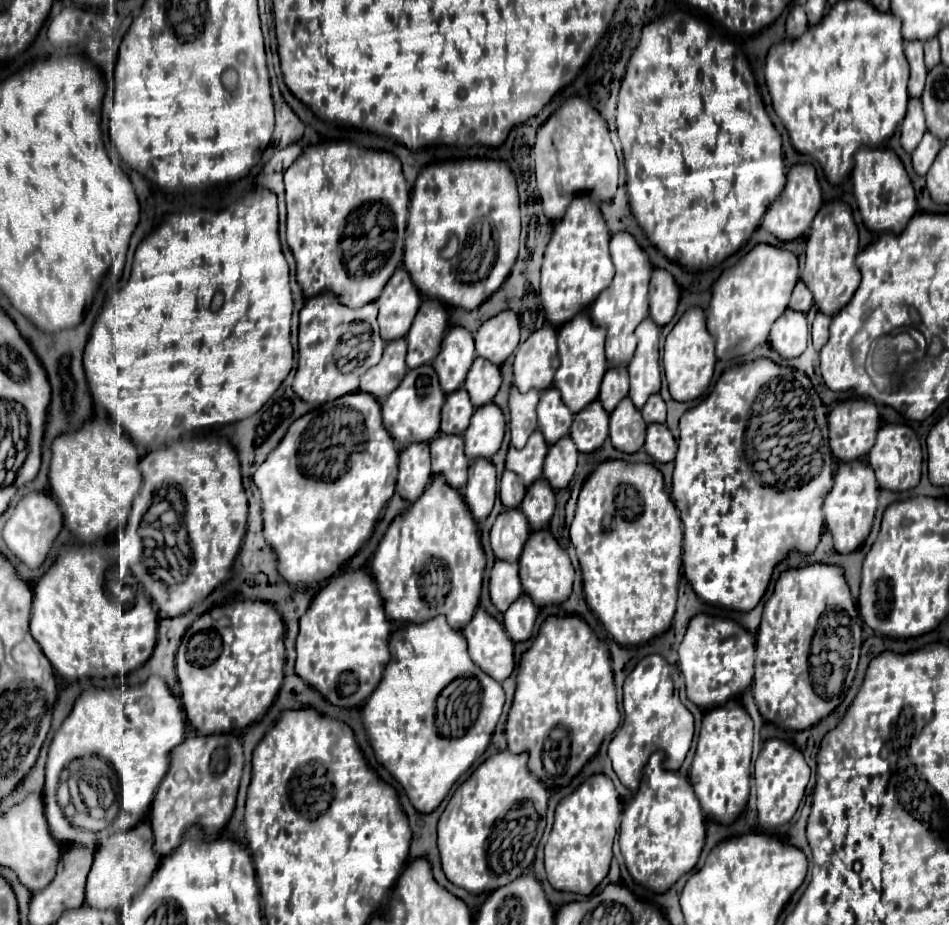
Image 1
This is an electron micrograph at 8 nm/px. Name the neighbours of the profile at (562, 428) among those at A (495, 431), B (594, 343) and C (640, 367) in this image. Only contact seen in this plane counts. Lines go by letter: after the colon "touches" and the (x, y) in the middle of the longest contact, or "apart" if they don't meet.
A: apart
B: touches (563, 400)
C: apart

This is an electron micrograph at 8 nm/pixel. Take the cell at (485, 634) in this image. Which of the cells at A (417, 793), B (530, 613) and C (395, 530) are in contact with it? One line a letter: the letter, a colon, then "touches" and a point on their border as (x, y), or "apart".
A: touches (475, 664)
B: touches (507, 634)
C: touches (471, 618)

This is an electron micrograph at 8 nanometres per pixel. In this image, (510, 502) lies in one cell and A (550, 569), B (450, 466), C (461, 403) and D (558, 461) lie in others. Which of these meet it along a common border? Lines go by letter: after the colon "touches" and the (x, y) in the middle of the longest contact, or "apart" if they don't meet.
A: apart
B: apart
C: apart
D: apart

